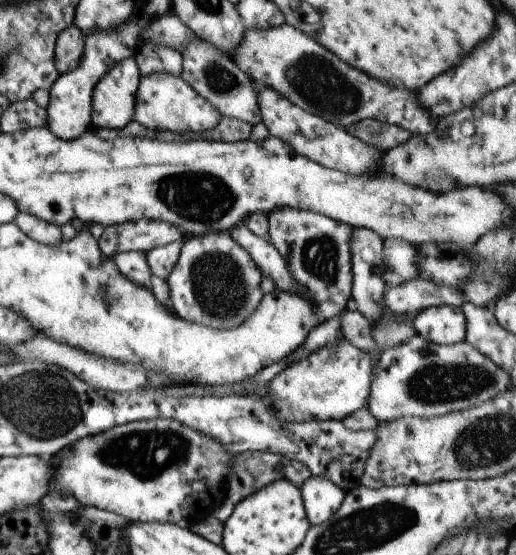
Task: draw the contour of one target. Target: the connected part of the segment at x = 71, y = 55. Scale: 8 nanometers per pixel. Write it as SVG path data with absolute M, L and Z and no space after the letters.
M74 24L59 34L55 47L55 66L59 76L79 66L85 52L85 39L81 29Z

